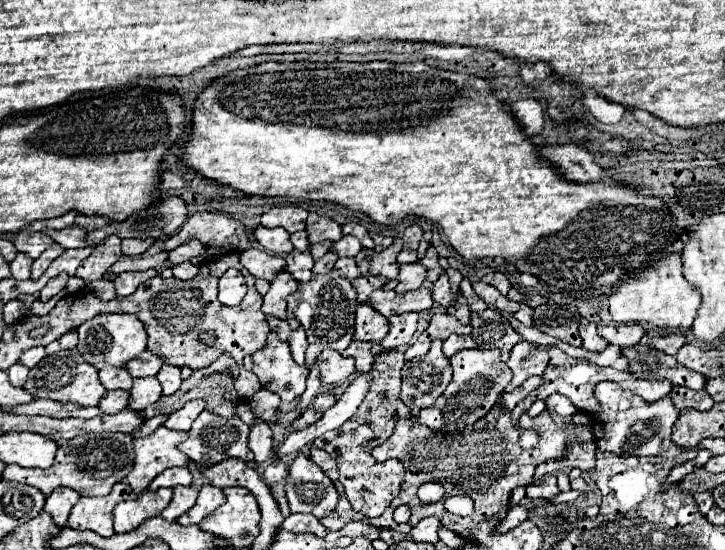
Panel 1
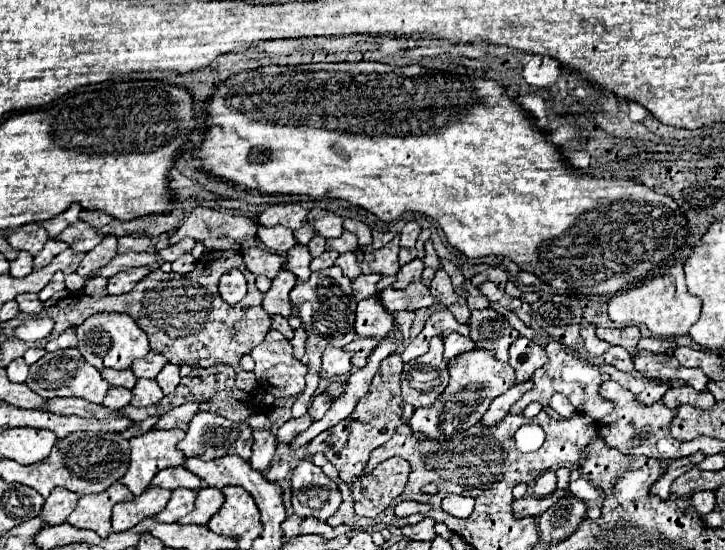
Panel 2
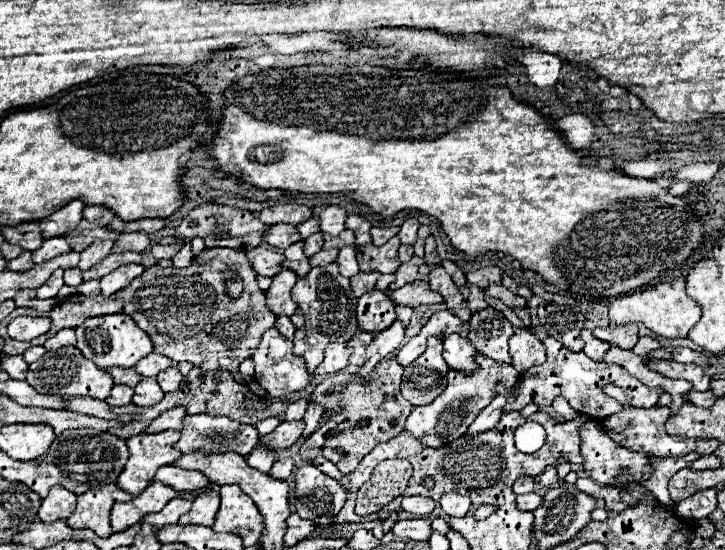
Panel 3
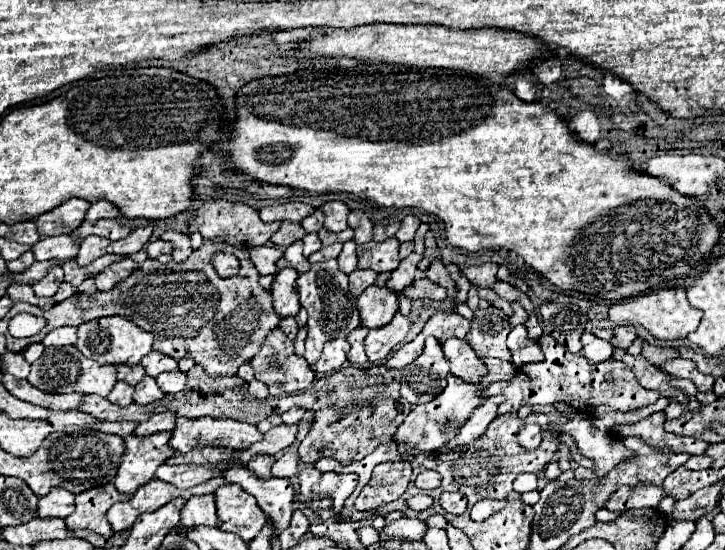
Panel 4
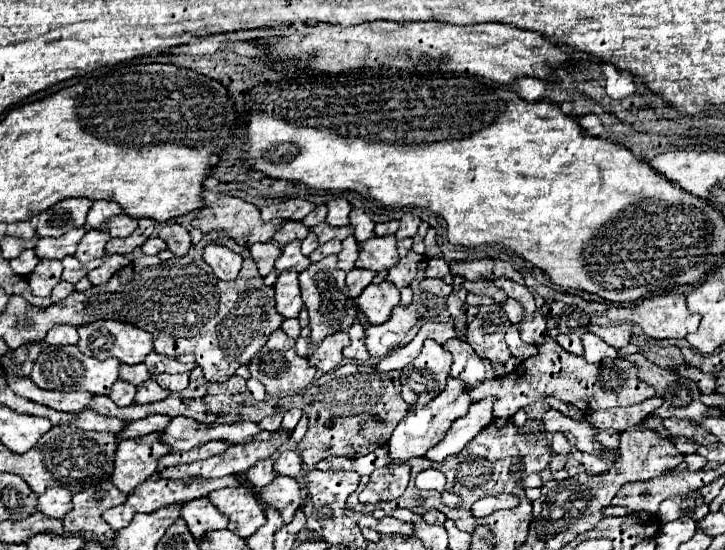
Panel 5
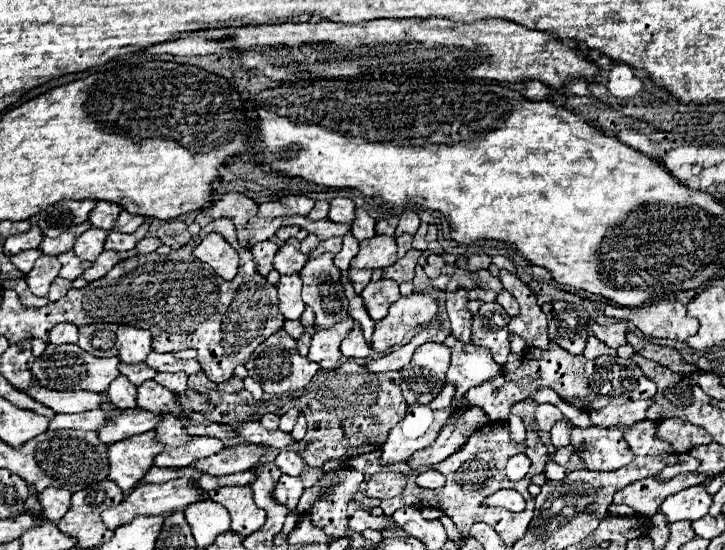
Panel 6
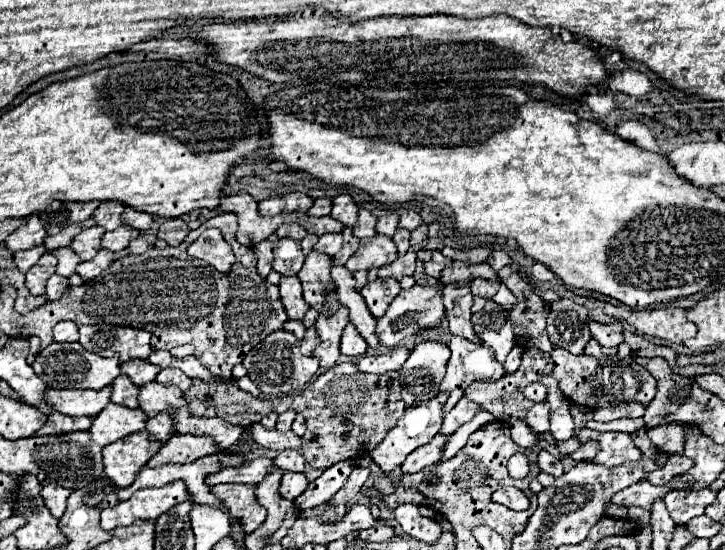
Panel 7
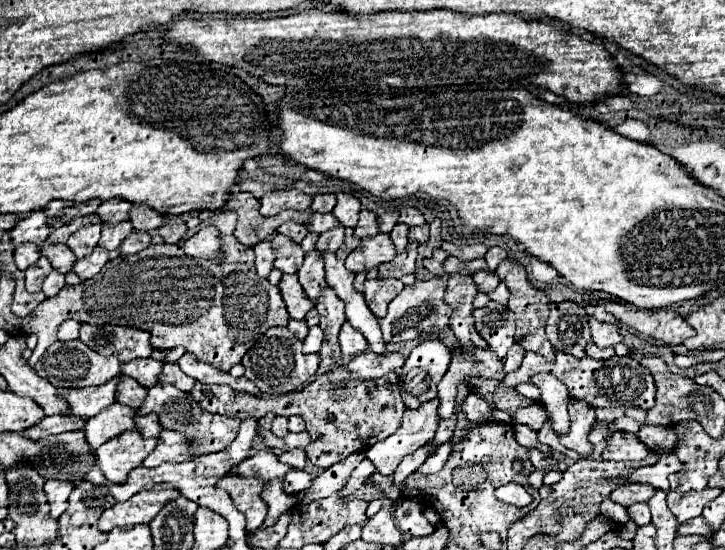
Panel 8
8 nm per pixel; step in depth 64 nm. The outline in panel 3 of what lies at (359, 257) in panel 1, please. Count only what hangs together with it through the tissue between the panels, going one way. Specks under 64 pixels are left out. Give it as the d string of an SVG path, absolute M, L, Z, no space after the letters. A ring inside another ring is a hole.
M396 236L390 238L384 246L374 246L374 244L356 246L356 258L358 258L360 270L362 272L376 270L380 274L396 272L396 268L400 266L398 246L400 246L400 240Z

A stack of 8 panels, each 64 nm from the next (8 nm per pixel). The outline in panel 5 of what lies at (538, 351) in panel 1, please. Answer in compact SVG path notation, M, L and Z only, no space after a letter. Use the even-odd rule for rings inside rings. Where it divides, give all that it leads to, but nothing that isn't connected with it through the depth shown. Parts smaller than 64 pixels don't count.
M508 328L508 332L506 332L506 344L508 344L512 356L516 356L518 360L526 360L528 356L534 356L534 354L536 354L536 346L526 344L526 342L520 338L518 328Z

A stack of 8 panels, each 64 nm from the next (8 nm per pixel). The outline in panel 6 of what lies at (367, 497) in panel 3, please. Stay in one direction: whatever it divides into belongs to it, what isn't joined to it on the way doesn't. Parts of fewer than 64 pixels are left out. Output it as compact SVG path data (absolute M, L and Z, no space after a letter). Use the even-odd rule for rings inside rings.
M382 470L378 474L374 474L368 480L366 486L366 496L374 496L374 498L394 498L398 496L406 486L404 474L402 472L390 472L390 470Z

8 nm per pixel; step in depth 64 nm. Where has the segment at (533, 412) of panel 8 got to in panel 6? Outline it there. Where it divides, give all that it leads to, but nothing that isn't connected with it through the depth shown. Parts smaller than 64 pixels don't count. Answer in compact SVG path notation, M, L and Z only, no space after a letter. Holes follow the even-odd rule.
M538 404L536 412L534 412L534 428L540 432L550 432L552 424L558 422L562 416L562 412L552 406L552 404Z

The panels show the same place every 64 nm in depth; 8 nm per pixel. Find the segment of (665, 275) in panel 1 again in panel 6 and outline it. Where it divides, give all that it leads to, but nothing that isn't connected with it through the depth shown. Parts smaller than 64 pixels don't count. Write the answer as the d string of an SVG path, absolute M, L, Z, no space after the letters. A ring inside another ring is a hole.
M660 300L638 308L608 304L604 314L616 320L632 322L644 336L652 338L670 338L684 342L688 336L694 336L698 332L698 324L686 314L686 306L674 300Z

